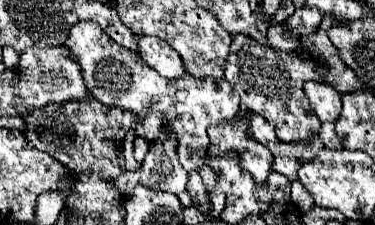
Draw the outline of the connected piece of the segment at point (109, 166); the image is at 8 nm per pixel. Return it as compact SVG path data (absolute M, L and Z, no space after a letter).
M92 95L68 103L50 103L42 111L34 111L24 119L26 139L40 151L52 155L58 163L72 171L102 171L106 177L124 173L122 141L128 131L142 123L132 111L106 107Z

